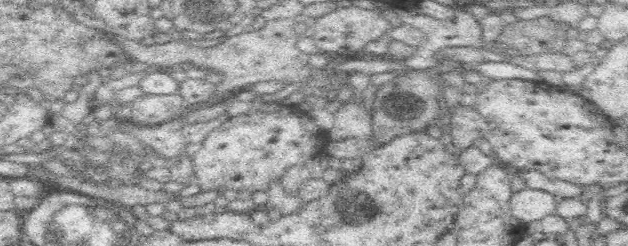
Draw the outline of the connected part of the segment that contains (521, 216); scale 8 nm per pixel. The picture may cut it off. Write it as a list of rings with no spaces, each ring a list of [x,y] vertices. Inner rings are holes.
[[[519,190],[511,195],[509,209],[520,223],[530,224],[545,216],[556,214],[558,202],[543,190]]]

